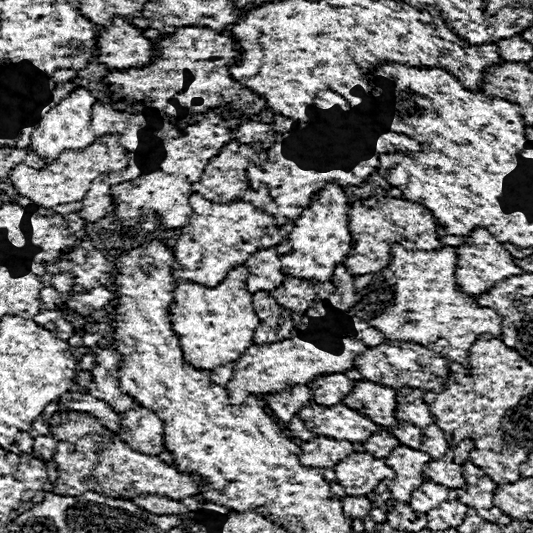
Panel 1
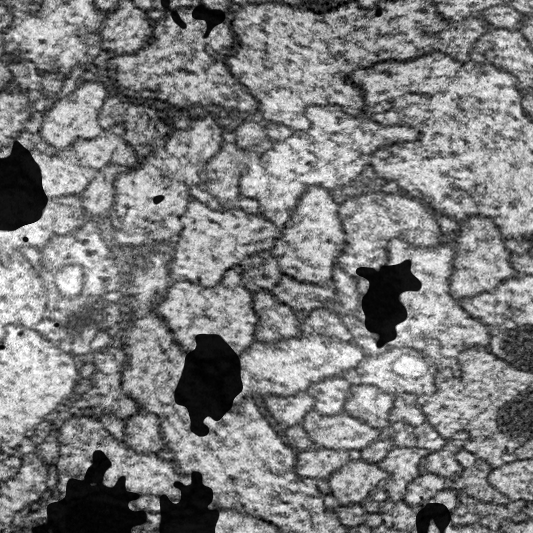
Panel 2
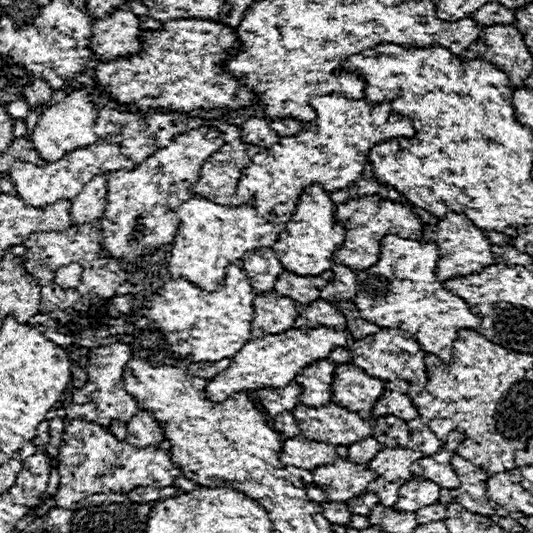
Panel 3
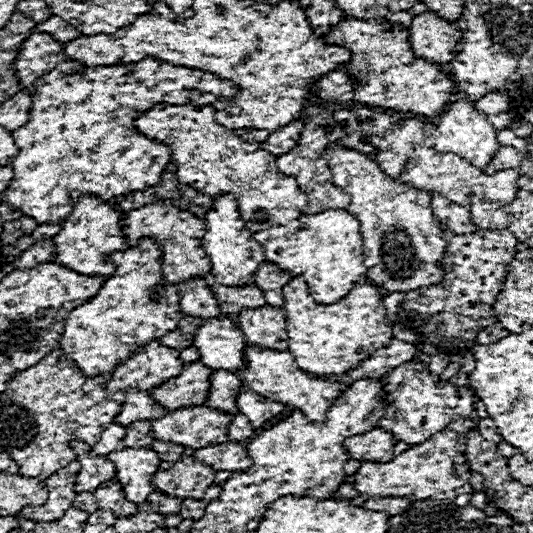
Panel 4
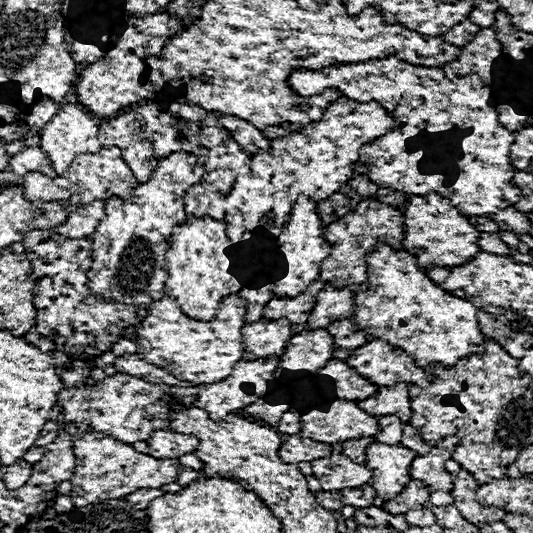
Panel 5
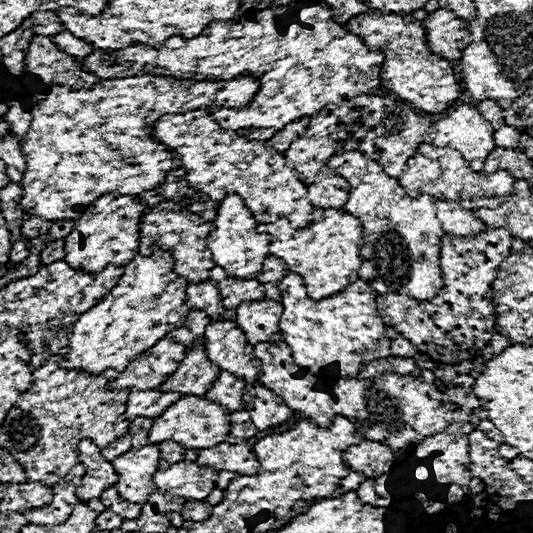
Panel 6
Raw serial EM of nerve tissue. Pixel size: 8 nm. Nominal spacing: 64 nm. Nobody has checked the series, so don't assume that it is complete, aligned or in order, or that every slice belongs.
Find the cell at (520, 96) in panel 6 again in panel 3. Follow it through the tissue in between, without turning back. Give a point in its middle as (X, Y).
(44, 29)

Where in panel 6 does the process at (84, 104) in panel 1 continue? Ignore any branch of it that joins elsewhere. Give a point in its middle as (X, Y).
(464, 129)

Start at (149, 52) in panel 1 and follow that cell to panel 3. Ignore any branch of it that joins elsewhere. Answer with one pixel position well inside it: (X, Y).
(115, 37)

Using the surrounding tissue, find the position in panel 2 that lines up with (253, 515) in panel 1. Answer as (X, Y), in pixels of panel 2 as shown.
(246, 518)

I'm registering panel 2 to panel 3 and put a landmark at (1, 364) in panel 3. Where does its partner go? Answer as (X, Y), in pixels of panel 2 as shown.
(2, 371)

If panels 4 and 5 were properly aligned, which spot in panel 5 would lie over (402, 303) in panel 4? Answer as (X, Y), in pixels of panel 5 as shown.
(129, 314)

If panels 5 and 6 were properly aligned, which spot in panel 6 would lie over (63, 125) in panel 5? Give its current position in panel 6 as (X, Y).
(470, 121)

